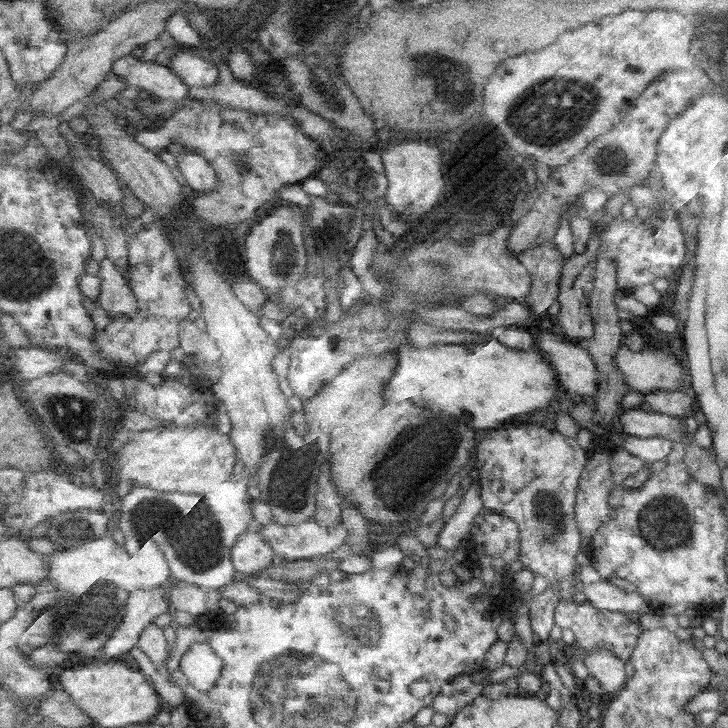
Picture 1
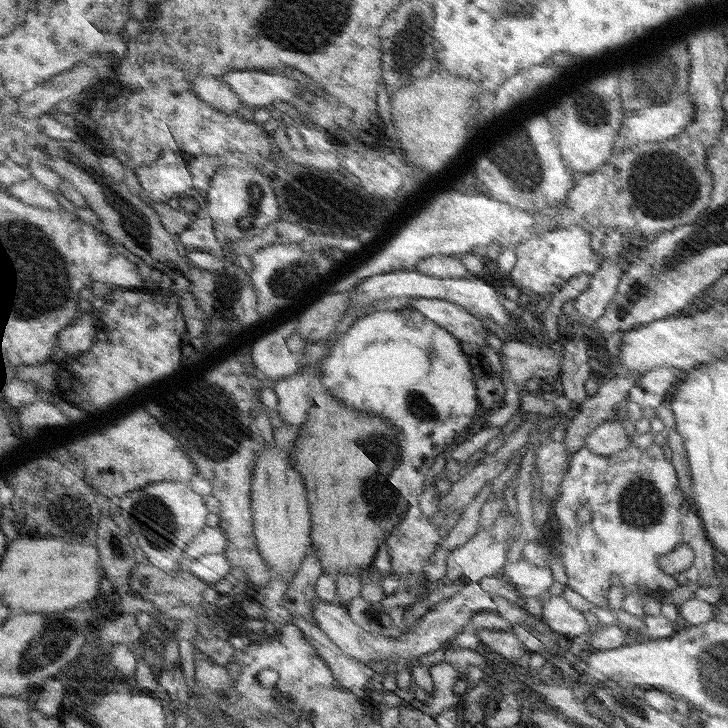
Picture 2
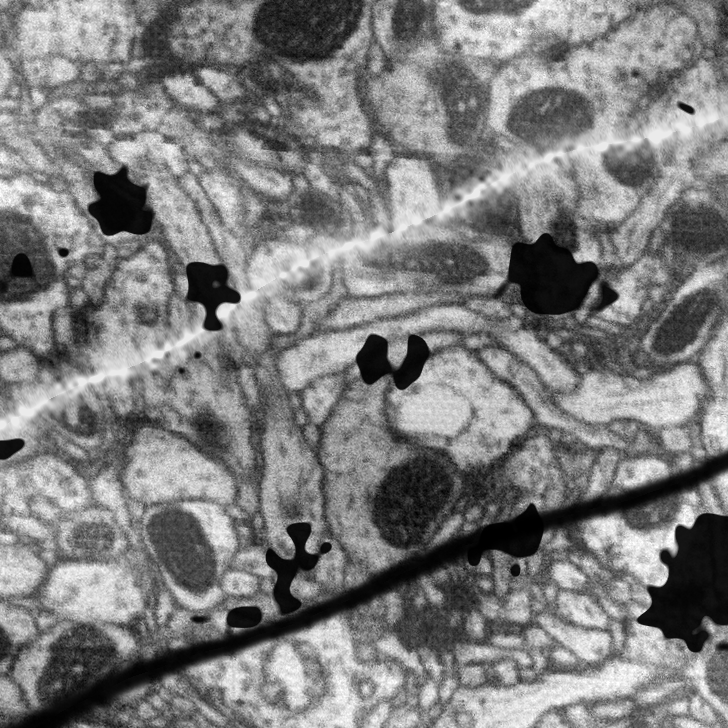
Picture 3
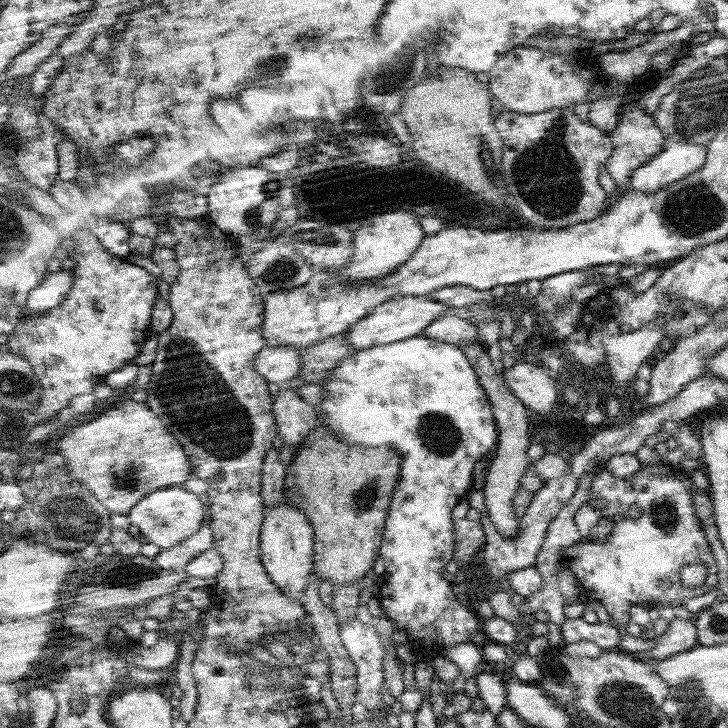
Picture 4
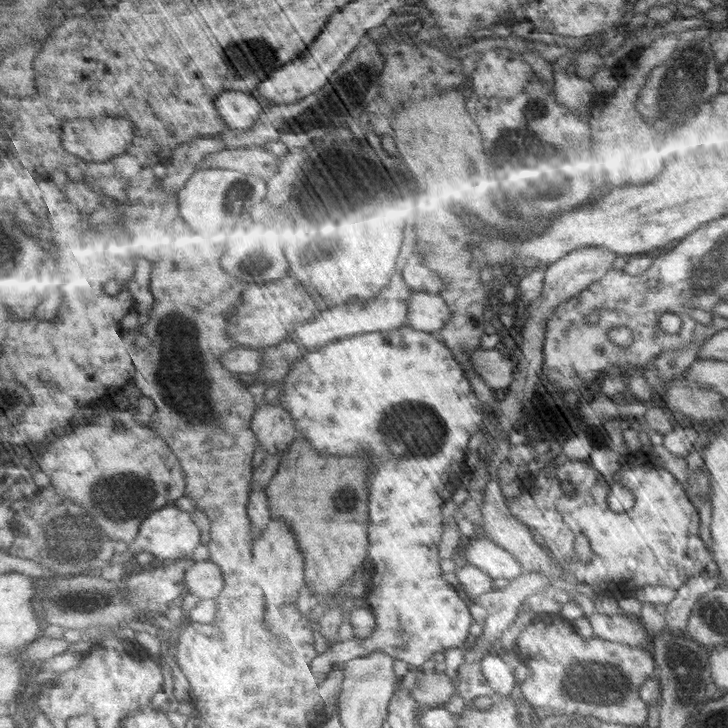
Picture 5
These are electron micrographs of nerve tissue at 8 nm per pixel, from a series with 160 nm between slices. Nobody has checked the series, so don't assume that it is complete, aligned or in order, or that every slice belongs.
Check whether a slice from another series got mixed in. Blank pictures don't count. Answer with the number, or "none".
none

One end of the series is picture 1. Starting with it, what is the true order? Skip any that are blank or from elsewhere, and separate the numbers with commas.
1, 3, 2, 4, 5

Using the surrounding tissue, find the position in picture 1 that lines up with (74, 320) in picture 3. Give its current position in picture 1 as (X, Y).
(67, 318)

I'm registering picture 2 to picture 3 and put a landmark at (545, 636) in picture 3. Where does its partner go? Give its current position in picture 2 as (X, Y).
(553, 668)

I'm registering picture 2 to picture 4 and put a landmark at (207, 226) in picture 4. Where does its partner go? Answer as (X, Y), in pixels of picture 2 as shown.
(221, 263)

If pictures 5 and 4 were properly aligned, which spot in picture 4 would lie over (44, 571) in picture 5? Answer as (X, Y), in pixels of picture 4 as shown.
(37, 553)

